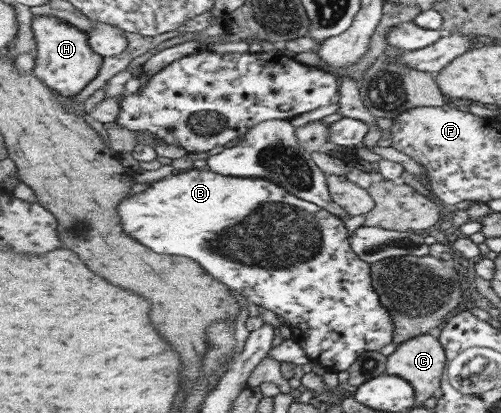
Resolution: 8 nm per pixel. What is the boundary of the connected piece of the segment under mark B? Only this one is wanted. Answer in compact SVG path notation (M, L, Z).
M198 168L175 172L168 178L153 182L143 192L139 192L138 195L120 203L120 217L122 217L124 231L128 235L132 235L136 241L150 247L152 251L156 251L156 253L168 251L168 255L190 257L190 259L200 263L210 275L246 297L249 303L258 304L260 307L274 312L279 319L290 327L292 339L307 351L311 361L321 363L328 370L333 372L348 371L362 353L380 351L394 341L396 331L394 317L390 315L390 311L382 303L380 294L376 291L375 284L372 283L371 264L360 259L360 256L355 253L355 249L352 248L345 221L331 211L316 205L316 203L304 201L304 199L288 193L284 187L280 187L280 184L274 181L268 181L268 179L262 179L262 177L244 179L242 177L240 179L238 177L224 177L224 175L215 171L204 171Z

